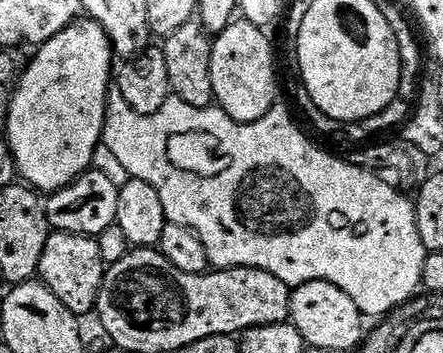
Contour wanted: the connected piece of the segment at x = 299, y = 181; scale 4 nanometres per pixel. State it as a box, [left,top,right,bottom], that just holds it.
[101,90,426,317]

